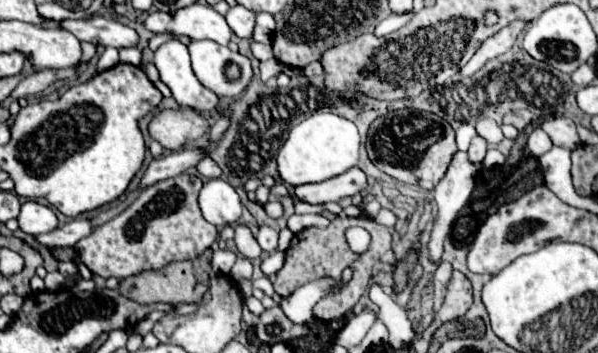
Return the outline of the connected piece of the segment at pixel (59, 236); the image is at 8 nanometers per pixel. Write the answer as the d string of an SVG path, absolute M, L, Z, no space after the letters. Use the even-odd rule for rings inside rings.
M72 219L70 223L66 223L64 227L58 227L56 231L44 233L44 235L36 235L36 241L48 249L54 247L72 247L76 245L82 237L86 237L88 233L92 233L92 227L86 219Z

